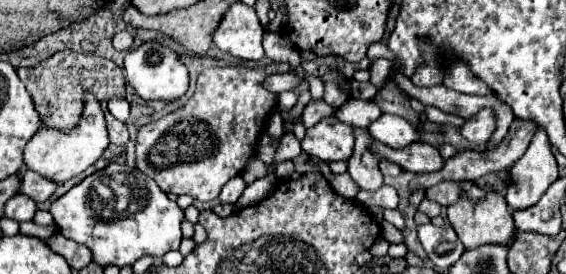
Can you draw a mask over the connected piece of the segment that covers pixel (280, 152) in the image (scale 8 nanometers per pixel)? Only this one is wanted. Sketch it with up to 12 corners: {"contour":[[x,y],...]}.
{"contour":[[293,134],[281,140],[273,164],[265,176],[273,178],[275,166],[301,154],[301,144]]}

